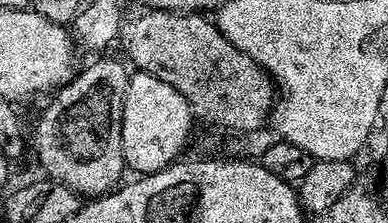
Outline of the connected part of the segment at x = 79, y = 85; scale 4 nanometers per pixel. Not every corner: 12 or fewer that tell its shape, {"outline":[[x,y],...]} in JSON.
{"outline":[[101,60],[56,93],[37,160],[82,198],[126,179],[131,72]]}

